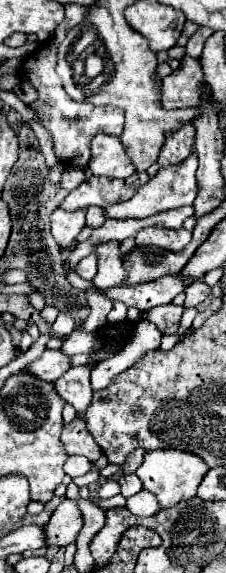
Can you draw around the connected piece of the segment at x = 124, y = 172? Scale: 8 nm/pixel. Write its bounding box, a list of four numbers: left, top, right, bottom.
[88,134,134,178]

